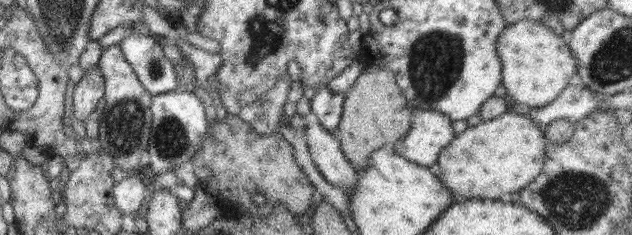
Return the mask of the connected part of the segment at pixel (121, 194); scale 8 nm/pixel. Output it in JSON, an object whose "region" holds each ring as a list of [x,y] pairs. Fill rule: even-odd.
{"region":[[[140,174],[131,178],[120,179],[111,193],[113,194],[116,207],[124,215],[131,217],[140,209],[146,194],[150,194],[146,191],[146,186]]]}

